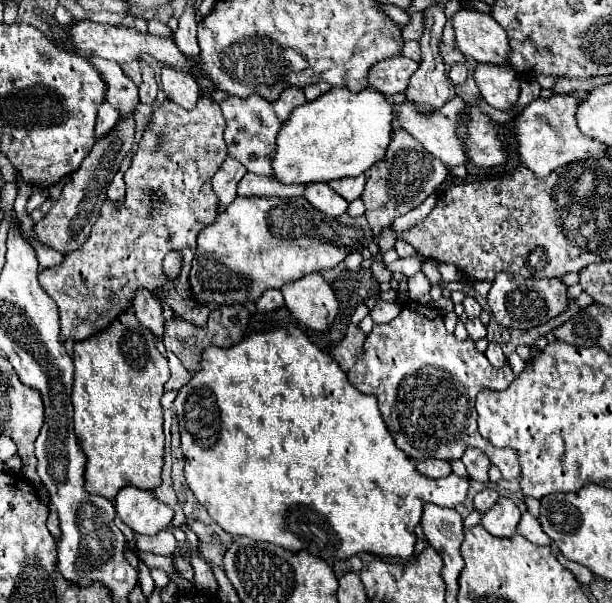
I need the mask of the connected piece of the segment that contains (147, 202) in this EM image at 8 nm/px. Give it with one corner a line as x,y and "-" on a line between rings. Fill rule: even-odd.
200,98
194,110
184,110
170,100
166,100
160,108
154,110
152,126
146,130
146,134
138,146
138,152
132,158
130,170
126,170
126,174
124,174
124,180
126,180
124,204
120,208
114,208
112,202
106,200
102,206
100,218
92,226
92,234
82,244
82,248
72,254
66,254
62,264
40,272
40,278
38,278
40,286
58,306
58,314
60,314
60,322
62,322
62,332
60,332
62,342
66,342
68,338
86,340
86,338
106,330
120,314
124,314
132,306
134,292
138,288
150,290
154,294
154,298
158,298
156,290
162,288
162,298
172,308
174,316
178,316
194,326
206,326
210,310
208,310
208,306
190,306
190,290
186,290
186,286
188,286
190,262
196,252
196,238
198,238
200,230
208,228
218,216
218,198
212,192
210,180
228,156
222,132
224,132
222,110
210,98
-
158,130
166,130
166,138
162,138
164,140
162,150
156,152
154,142
158,142
156,140
-
172,250
178,250
182,254
182,270
174,282
170,282
162,270
164,254
172,252
-
110,292
118,292
118,302
114,302
112,306
108,300

